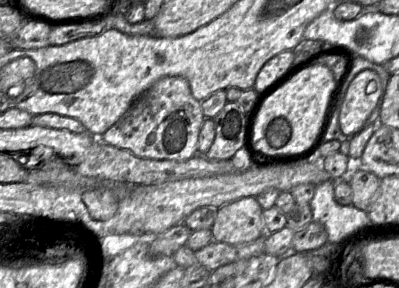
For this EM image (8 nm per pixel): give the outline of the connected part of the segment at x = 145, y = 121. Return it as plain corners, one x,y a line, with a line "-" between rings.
168,76
152,84
133,102
126,113
98,138
108,145
127,150
139,158
186,161
200,155
198,137
204,120
201,102
193,97
188,81
183,77

